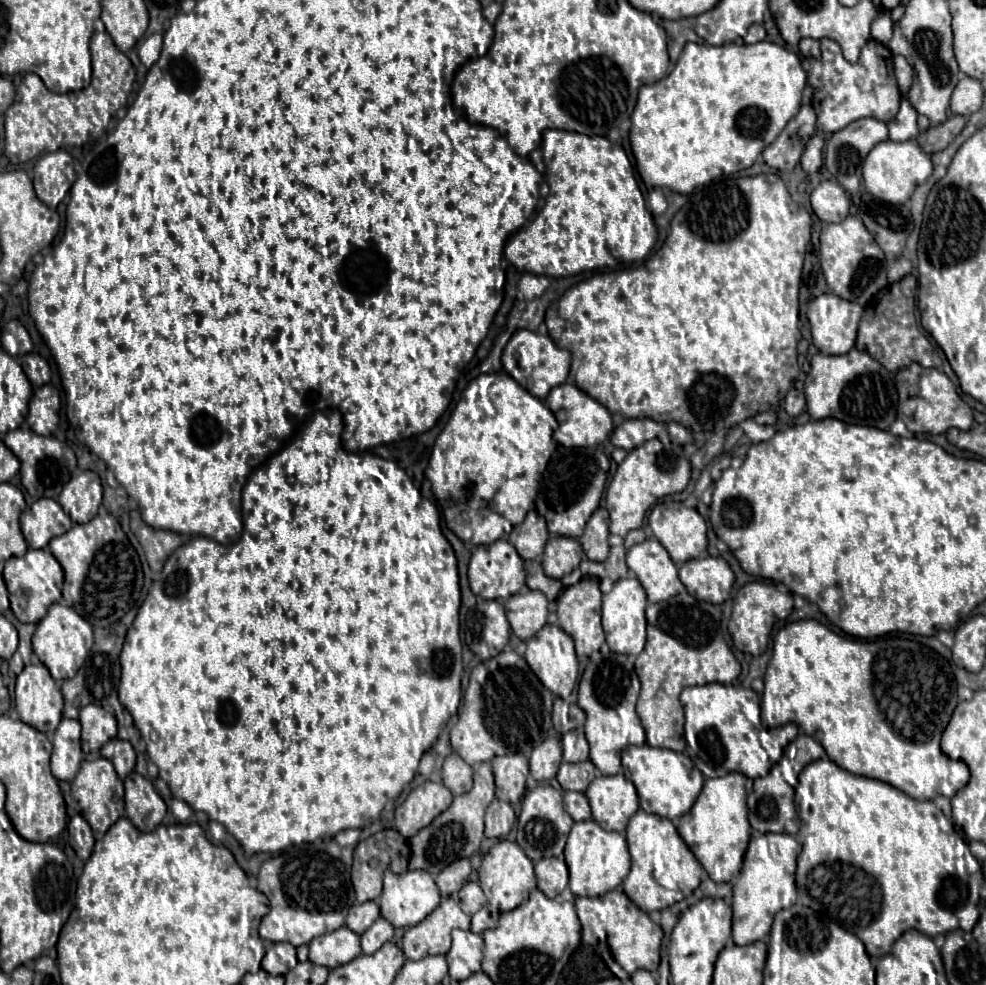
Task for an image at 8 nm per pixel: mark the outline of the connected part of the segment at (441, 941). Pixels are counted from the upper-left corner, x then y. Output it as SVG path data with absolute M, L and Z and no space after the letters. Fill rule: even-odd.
M446 898L420 924L404 932L402 950L406 958L420 960L426 956L446 954L450 950L452 928L470 930L470 916L464 914L454 898Z

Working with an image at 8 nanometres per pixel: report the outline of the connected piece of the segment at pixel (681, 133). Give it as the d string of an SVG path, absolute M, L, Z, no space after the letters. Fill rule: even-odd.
M764 40L744 46L686 44L676 68L666 78L640 88L630 128L630 144L640 178L646 186L688 194L716 176L750 168L762 150L782 132L788 120L798 114L804 86L806 72L802 70L800 58L774 42Z

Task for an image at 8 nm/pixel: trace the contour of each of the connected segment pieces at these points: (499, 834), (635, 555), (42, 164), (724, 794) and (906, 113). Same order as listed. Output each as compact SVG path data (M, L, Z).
M494 800L486 810L486 838L504 838L516 822L516 814L510 804Z
M648 538L642 544L632 546L626 552L626 562L644 586L650 602L668 600L670 596L684 592L678 568L658 540Z
M56 150L40 156L32 172L36 196L48 206L58 206L58 202L64 200L76 180L72 156L66 150Z
M730 772L722 778L708 778L704 788L694 802L694 808L680 818L678 832L688 844L692 854L704 866L714 882L730 882L742 870L742 860L746 854L746 844L750 842L750 822L748 820L747 792L744 788L746 776L740 772Z
M902 100L900 112L892 122L888 122L890 140L902 142L902 140L914 140L918 136L918 124L916 124L916 110L910 106L908 100Z

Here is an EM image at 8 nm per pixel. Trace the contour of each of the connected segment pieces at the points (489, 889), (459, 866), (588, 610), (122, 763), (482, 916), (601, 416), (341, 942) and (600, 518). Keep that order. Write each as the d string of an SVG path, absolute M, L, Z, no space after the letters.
M500 840L498 844L494 844L488 850L488 854L482 860L482 866L480 866L480 886L486 892L488 902L492 906L496 906L502 912L514 910L516 906L520 906L528 898L530 890L536 888L536 876L534 876L532 860L522 852L522 848L518 848L516 842Z
M456 860L454 864L450 864L450 868L444 868L438 876L436 876L436 884L442 892L442 896L452 896L456 894L464 882L470 876L470 860Z
M586 576L578 584L566 588L558 598L558 624L564 632L568 632L576 644L576 652L580 658L590 656L592 652L600 650L604 644L604 630L600 624L600 610L602 610L602 592L598 588L598 578Z
M120 738L110 740L110 742L100 750L100 754L114 764L114 770L116 770L116 774L118 774L122 780L134 770L136 752L134 752L132 744L126 742L126 740L120 740Z
M482 908L480 912L476 912L474 916L472 916L472 932L484 932L486 928L492 928L494 926L494 920L492 920L492 916L490 916L490 912L486 910L486 908Z
M560 384L560 386L552 388L548 398L546 398L546 404L554 412L559 424L553 438L559 445L564 447L586 448L599 445L614 430L611 413L602 404L598 404L594 398L586 396L586 392L582 392L574 384Z
M342 926L334 932L318 936L310 942L310 960L328 968L346 964L362 954L360 936L348 926Z
M598 508L586 528L584 528L584 534L580 536L580 544L586 552L586 556L594 562L604 562L608 558L608 550L610 550L610 544L608 544L608 510L606 508Z

